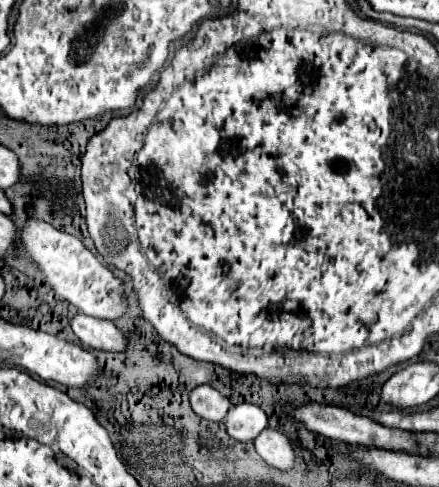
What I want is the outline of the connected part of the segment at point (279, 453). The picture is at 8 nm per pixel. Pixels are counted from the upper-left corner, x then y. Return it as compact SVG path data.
M266 428L256 440L256 450L258 454L262 456L262 460L276 468L276 470L292 470L294 466L294 460L296 460L296 454L294 454L294 448L290 444L290 440L278 432L278 430L270 430Z

